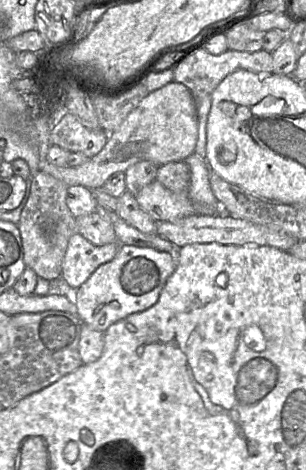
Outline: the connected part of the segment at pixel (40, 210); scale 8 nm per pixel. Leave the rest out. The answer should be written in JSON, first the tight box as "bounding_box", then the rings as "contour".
{"bounding_box":[17,171,77,281],"contour":[[[38,171],[31,178],[30,195],[17,224],[26,267],[33,269],[38,277],[48,281],[61,277],[62,263],[69,239],[77,233],[76,217],[66,204],[68,187],[55,177]]]}

